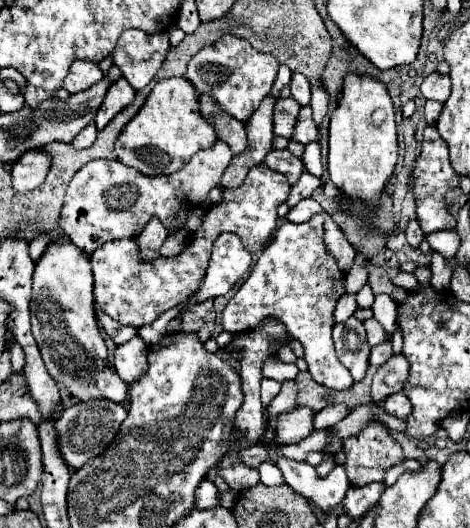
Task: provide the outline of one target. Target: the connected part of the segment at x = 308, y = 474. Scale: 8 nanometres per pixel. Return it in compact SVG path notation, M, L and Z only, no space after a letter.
M289 458L277 460L279 470L285 476L285 482L301 496L313 500L321 510L335 508L343 498L347 488L351 486L343 466L335 466L325 478L319 478L315 468L307 462L297 462Z

